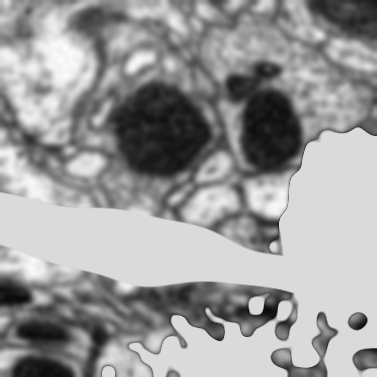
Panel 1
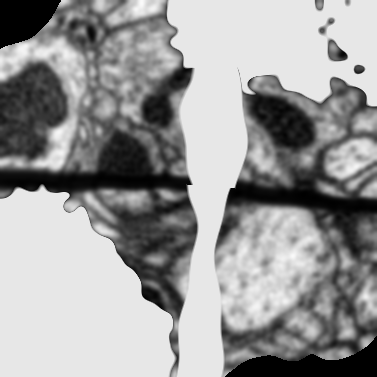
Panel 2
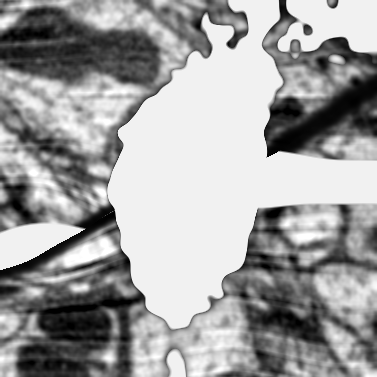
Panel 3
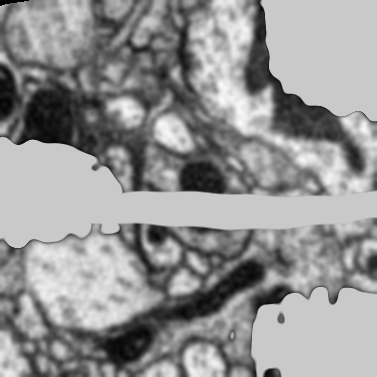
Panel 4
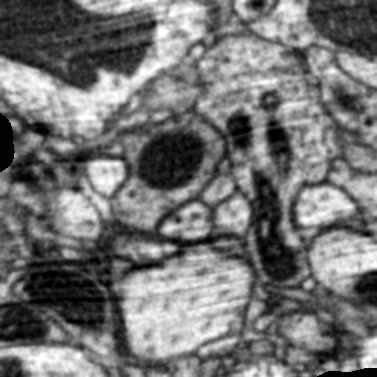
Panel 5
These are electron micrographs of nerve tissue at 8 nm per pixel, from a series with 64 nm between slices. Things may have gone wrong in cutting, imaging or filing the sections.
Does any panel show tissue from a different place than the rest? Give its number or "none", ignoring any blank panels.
none

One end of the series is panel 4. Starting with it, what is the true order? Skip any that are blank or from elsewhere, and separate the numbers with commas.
4, 5, 2, 3, 1

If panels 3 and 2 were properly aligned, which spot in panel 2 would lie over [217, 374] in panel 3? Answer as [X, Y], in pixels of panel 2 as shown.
[299, 298]

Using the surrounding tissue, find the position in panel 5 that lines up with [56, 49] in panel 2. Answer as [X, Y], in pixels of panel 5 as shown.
[173, 13]

